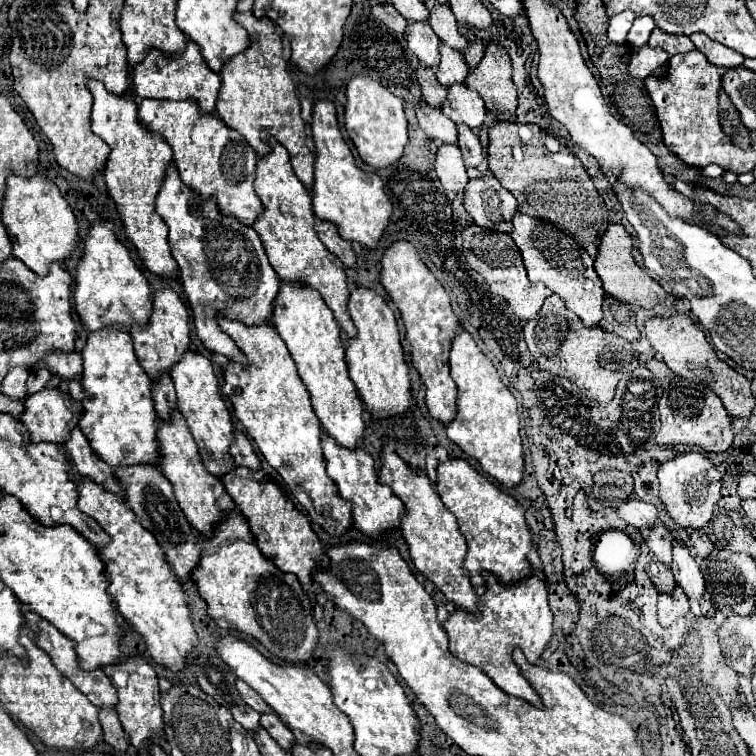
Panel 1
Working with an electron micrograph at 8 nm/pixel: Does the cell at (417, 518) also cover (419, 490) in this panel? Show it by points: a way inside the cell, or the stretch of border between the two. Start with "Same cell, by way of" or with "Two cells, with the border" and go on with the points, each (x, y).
Same cell, by way of (418, 501)

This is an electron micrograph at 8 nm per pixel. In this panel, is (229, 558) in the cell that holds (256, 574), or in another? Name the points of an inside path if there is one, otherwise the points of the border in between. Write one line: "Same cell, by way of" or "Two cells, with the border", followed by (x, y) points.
Same cell, by way of (238, 561)

